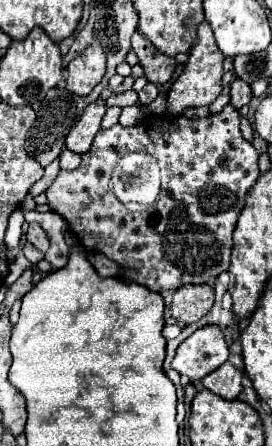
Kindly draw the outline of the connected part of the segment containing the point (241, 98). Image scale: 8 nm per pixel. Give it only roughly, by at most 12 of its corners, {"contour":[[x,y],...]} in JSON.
{"contour":[[245,81],[231,83],[231,103],[241,109],[253,99]]}

